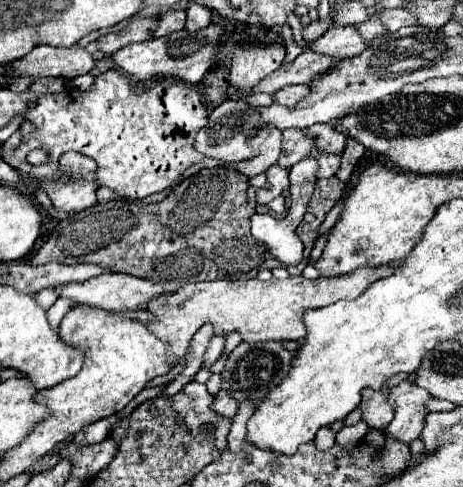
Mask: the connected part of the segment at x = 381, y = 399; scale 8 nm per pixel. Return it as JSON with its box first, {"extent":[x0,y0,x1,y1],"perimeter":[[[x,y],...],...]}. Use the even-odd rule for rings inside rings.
{"extent":[359,389,393,429],"perimeter":[[[363,389],[359,409],[361,409],[361,421],[365,421],[371,429],[385,429],[391,423],[393,409],[381,391]]]}

